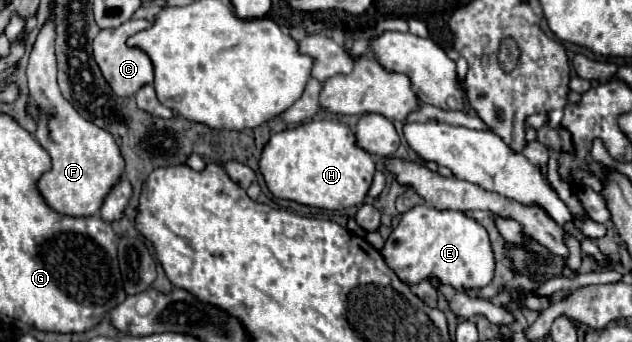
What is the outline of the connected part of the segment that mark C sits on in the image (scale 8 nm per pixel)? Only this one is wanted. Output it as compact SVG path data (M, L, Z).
M129 19L127 23L121 23L117 29L101 29L97 33L97 37L93 39L93 57L95 57L95 61L97 61L97 65L99 65L101 73L103 73L103 77L111 85L111 89L117 95L121 95L121 97L133 95L143 85L153 83L153 65L151 65L151 59L141 49L133 49L133 47L125 45L125 41L131 35L135 35L141 29L147 29L149 25L151 25L149 21Z

